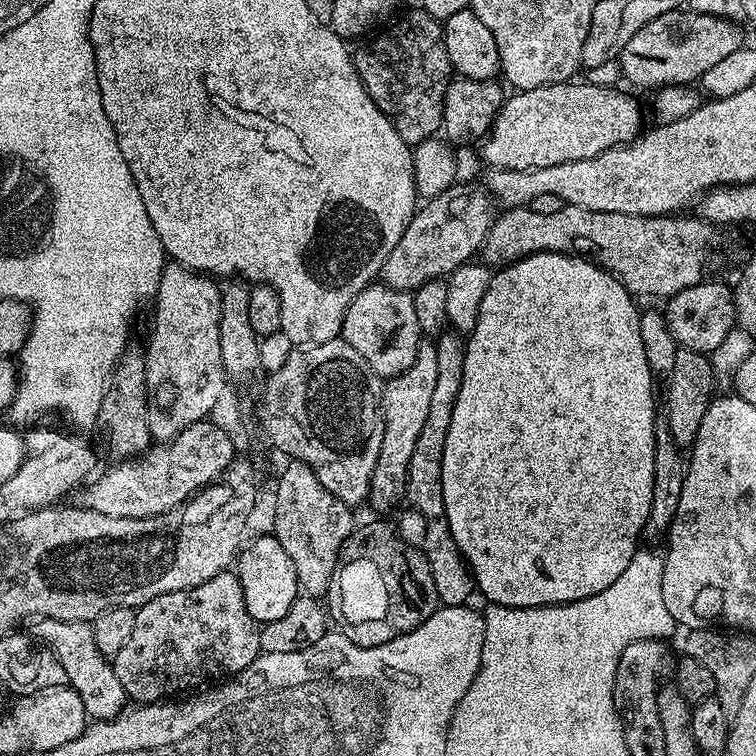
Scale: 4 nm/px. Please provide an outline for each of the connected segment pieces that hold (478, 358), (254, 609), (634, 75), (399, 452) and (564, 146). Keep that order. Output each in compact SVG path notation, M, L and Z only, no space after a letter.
M539 252L530 254L513 264L503 265L492 272L490 286L486 286L486 294L482 298L482 310L478 314L478 322L472 332L467 333L464 353L466 362L462 366L462 390L458 390L458 398L454 402L454 415L450 417L450 430L446 433L446 450L442 450L442 498L446 506L446 522L450 526L450 534L454 542L458 542L458 550L468 563L472 571L472 578L476 581L479 595L485 596L488 604L501 604L511 608L546 608L553 604L576 604L582 598L590 598L594 594L602 594L610 582L615 582L618 574L630 566L638 545L642 540L642 533L646 526L646 518L650 518L650 498L654 498L654 446L656 445L656 422L658 419L658 396L652 393L654 377L650 366L646 362L646 349L642 347L642 334L638 330L641 309L636 308L637 301L632 293L626 291L622 282L614 278L605 268L598 267L593 260L586 260L583 256L571 256L561 252Z
M274 534L260 536L252 545L239 553L234 564L238 582L242 586L242 598L246 598L246 610L250 610L250 618L263 626L283 618L286 610L294 606L296 597L302 589L298 582L298 574L294 570L294 562L290 562L290 554L282 550L282 542Z
M677 10L667 12L642 26L630 42L621 50L618 63L620 74L625 81L640 88L659 90L668 85L691 85L699 81L710 66L722 62L729 54L745 43L740 33L739 23L726 20L722 16L711 16L699 10Z
M432 342L421 343L414 358L414 366L402 374L391 377L384 384L384 429L382 444L378 450L378 462L374 462L374 474L370 478L367 503L377 508L377 513L388 514L399 500L406 496L406 474L410 466L410 454L414 454L414 442L426 422L434 385L438 379L438 354Z
M587 82L576 83L513 91L500 107L487 136L483 137L487 167L534 170L562 162L578 162L628 144L641 135L640 104L634 97L619 92L616 86L603 88Z

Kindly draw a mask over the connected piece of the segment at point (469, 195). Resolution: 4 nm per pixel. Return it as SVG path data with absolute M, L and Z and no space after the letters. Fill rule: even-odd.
M463 182L453 184L442 194L438 194L423 206L417 207L402 238L398 238L398 246L394 246L394 250L390 250L386 262L380 268L379 279L394 290L413 293L418 286L422 286L428 280L448 277L458 266L469 263L475 257L472 256L475 252L477 255L483 249L484 239L488 237L488 231L491 230L494 219L492 208L494 209L493 201L483 187L475 188L474 185L463 184Z

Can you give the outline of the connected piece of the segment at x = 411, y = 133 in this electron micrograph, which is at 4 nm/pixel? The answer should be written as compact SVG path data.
M419 6L413 8L413 12L398 17L393 24L385 23L372 36L377 35L365 48L355 49L352 52L352 60L356 63L364 89L370 94L374 103L380 107L382 114L386 114L394 130L398 130L400 137L409 146L421 144L423 140L433 139L441 131L444 122L446 90L454 76L450 58L446 58L444 29L441 21L430 18L430 14L426 14Z

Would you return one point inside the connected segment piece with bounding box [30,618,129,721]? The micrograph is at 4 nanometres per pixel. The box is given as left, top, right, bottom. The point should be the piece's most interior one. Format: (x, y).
(89, 673)

